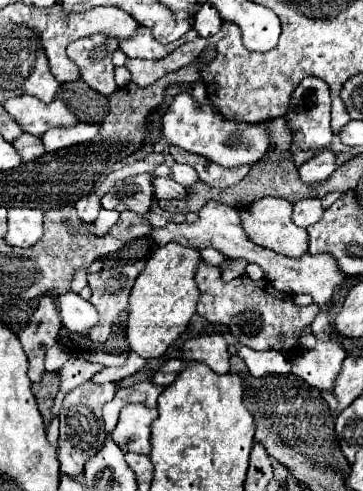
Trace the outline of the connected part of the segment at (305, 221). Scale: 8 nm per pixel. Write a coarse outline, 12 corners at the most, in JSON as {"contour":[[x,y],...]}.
{"contour":[[301,199],[293,205],[293,221],[309,227],[319,221],[319,199]]}

